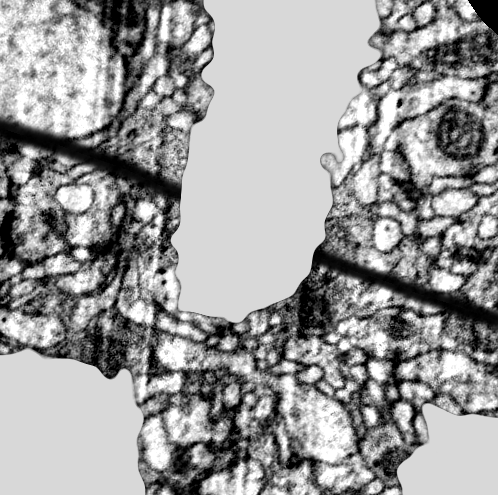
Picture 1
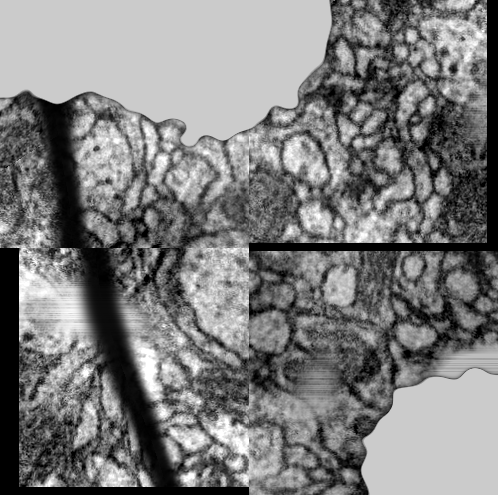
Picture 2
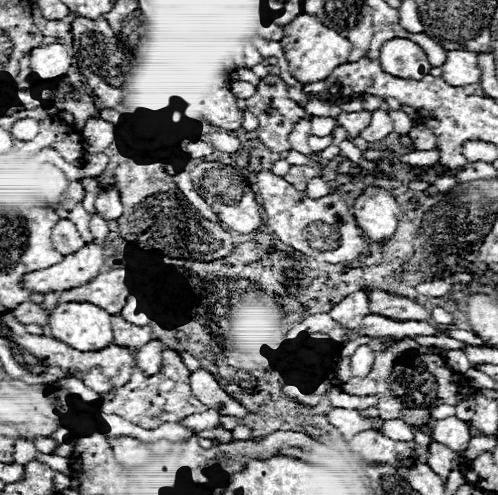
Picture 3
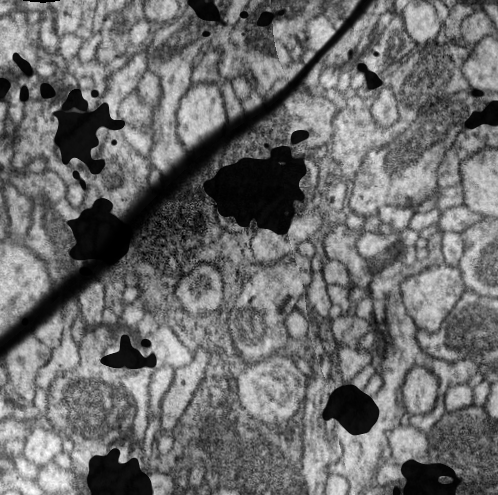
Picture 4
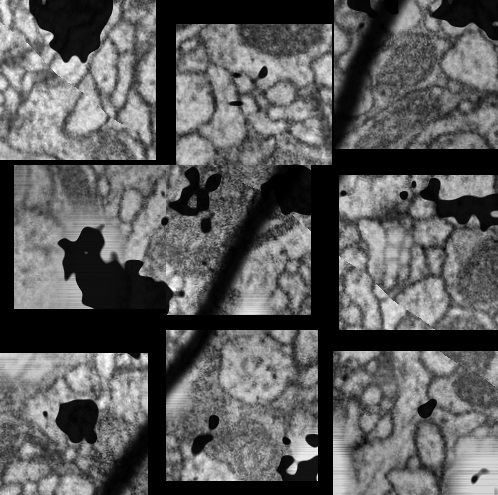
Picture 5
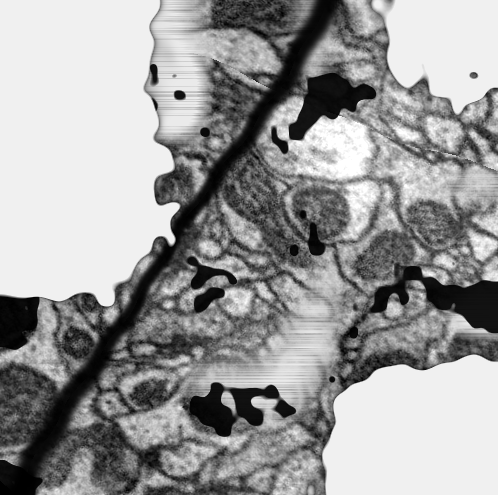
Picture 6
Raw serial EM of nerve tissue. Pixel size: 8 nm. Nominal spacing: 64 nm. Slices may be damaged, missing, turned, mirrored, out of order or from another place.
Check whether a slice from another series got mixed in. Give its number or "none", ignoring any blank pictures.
6

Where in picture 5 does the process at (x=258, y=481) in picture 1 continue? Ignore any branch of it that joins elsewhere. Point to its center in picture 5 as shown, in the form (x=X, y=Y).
(x=431, y=444)

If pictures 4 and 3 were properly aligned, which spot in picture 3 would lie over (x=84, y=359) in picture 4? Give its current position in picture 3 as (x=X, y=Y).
(x=366, y=395)

